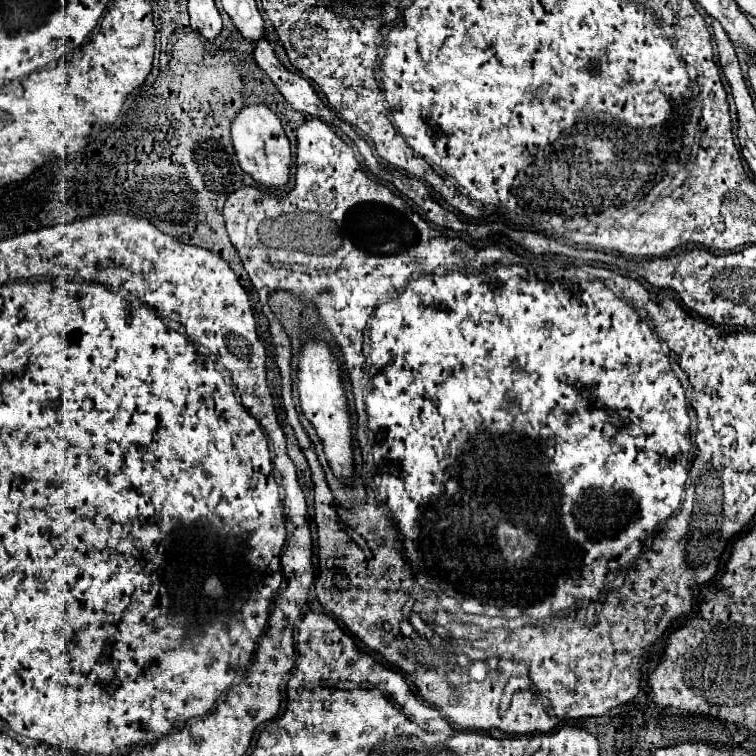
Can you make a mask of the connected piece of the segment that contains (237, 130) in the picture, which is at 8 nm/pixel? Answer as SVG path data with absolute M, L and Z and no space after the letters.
M259 104L259 106L241 108L231 122L231 142L233 142L239 166L255 182L259 182L265 188L283 188L287 184L289 164L291 164L289 140L283 132L279 118L267 106Z

